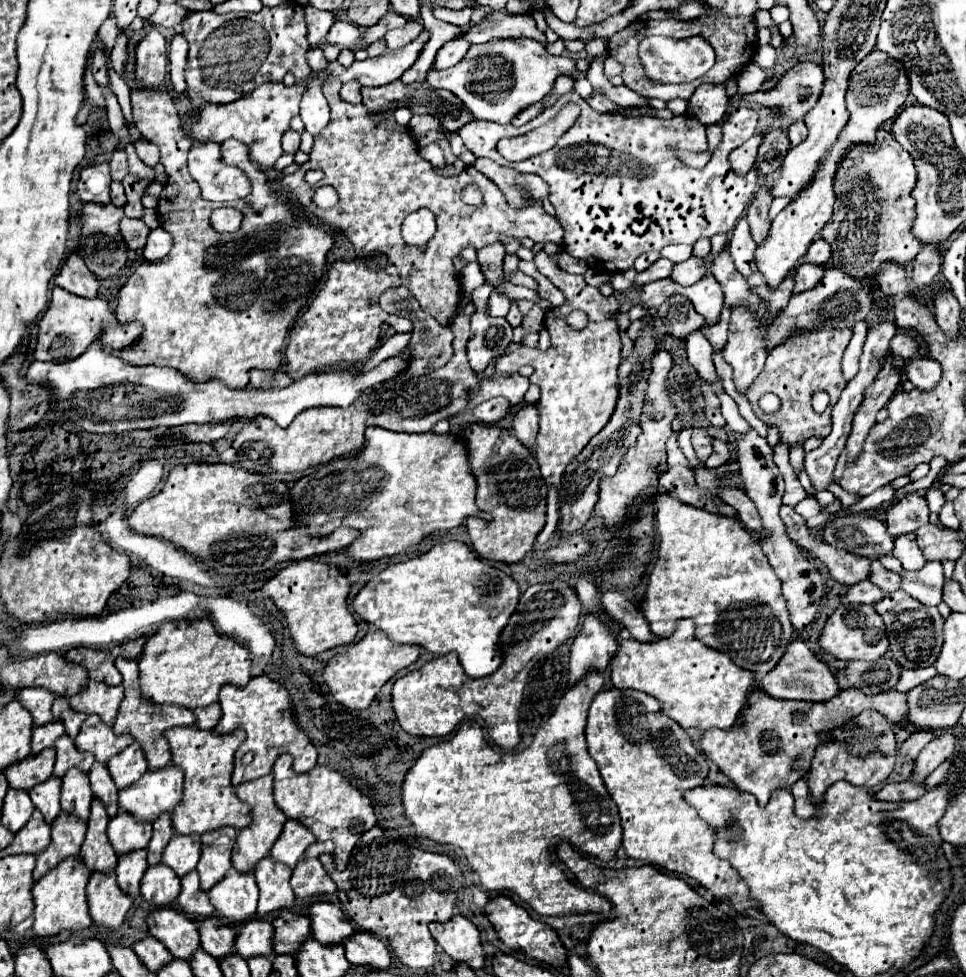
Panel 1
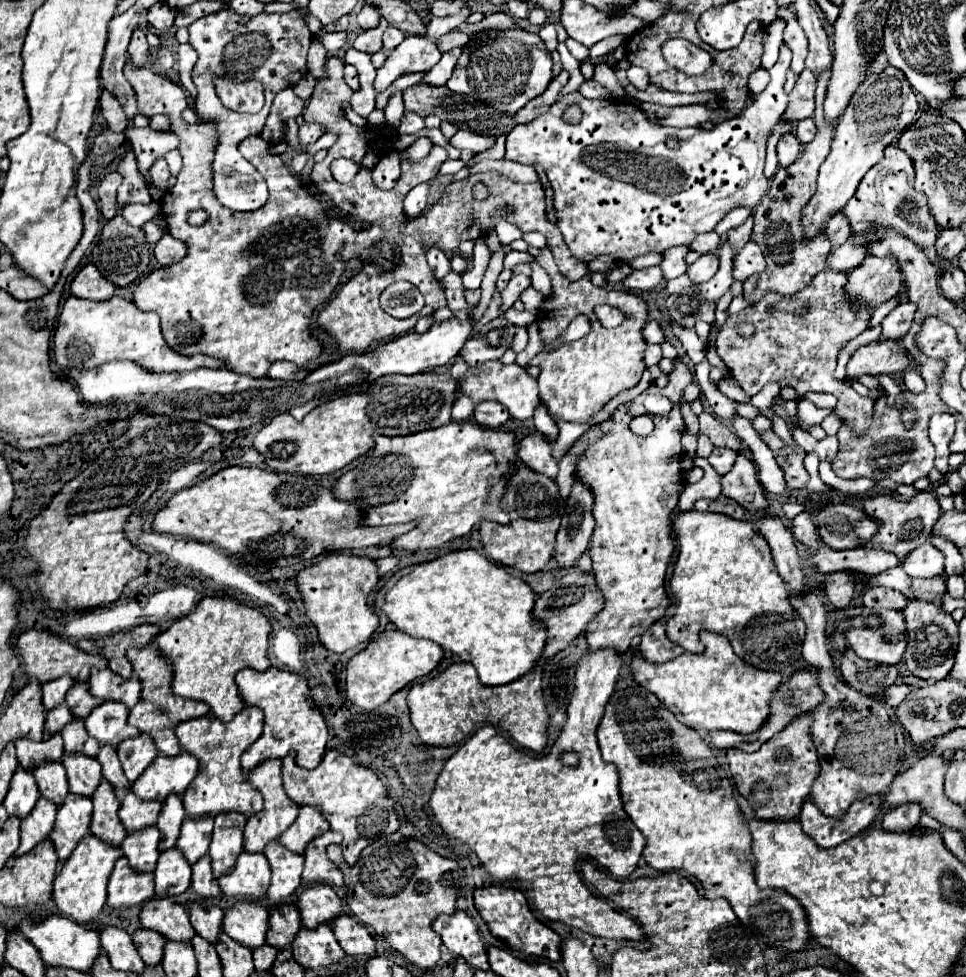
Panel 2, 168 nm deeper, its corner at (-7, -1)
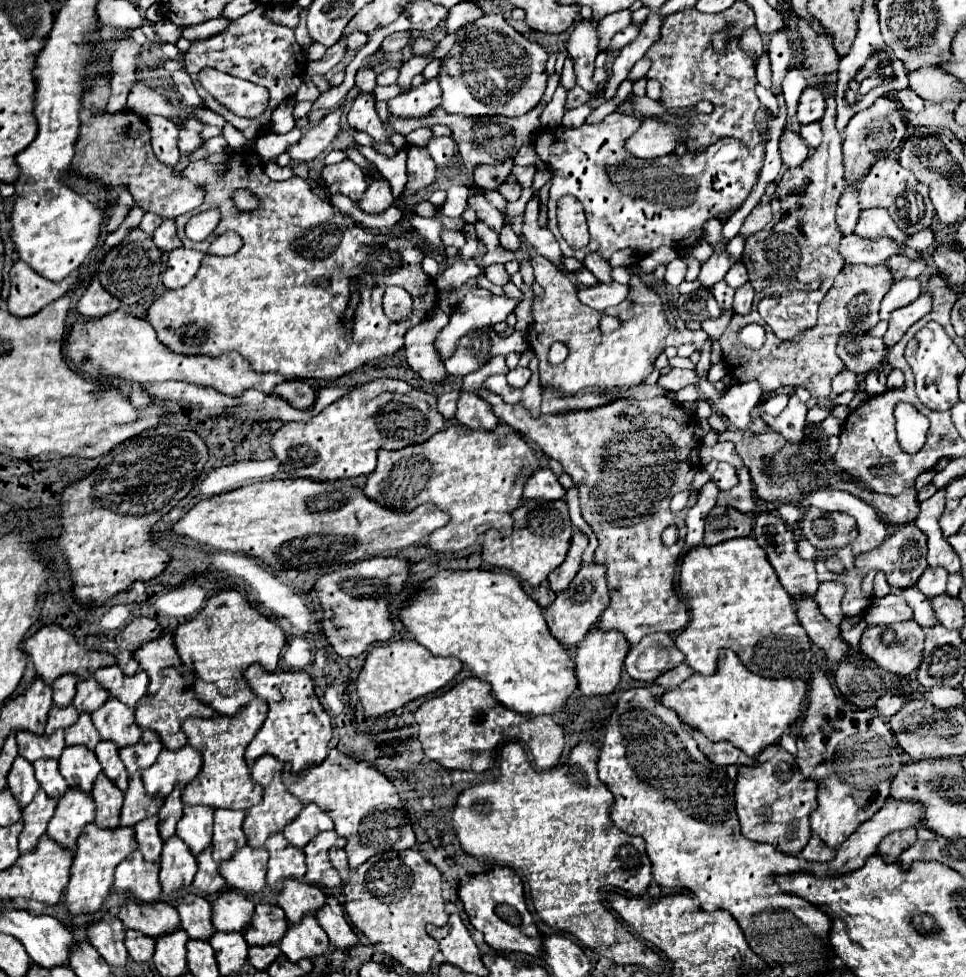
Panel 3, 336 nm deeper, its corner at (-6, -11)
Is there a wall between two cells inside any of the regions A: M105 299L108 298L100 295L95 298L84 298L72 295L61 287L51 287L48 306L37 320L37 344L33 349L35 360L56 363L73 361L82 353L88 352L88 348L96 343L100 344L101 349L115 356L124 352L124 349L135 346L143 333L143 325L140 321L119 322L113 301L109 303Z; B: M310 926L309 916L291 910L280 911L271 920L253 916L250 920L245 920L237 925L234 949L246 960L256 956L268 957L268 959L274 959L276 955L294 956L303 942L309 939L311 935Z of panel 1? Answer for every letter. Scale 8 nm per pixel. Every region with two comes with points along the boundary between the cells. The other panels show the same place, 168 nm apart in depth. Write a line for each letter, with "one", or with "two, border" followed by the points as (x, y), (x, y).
A: one
B: two, border (271, 920), (273, 930), (272, 950), (276, 954)

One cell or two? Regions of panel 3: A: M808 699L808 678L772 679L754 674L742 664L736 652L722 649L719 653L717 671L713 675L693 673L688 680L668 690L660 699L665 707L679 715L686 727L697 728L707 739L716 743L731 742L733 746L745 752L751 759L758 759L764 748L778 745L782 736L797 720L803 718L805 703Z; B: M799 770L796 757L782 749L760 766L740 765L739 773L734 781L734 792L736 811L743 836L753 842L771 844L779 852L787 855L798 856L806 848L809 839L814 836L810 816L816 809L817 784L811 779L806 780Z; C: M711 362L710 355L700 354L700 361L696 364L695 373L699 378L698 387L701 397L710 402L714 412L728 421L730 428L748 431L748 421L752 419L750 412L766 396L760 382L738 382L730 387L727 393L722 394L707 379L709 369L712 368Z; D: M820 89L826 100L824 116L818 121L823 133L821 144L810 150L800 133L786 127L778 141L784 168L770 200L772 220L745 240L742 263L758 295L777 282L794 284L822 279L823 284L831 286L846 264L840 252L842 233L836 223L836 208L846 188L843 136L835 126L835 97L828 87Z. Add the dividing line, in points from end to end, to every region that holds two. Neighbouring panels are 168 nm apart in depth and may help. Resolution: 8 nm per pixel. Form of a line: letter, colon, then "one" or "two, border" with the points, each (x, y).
A: one
B: one
C: one
D: two, border (811, 150), (797, 166), (784, 168)

